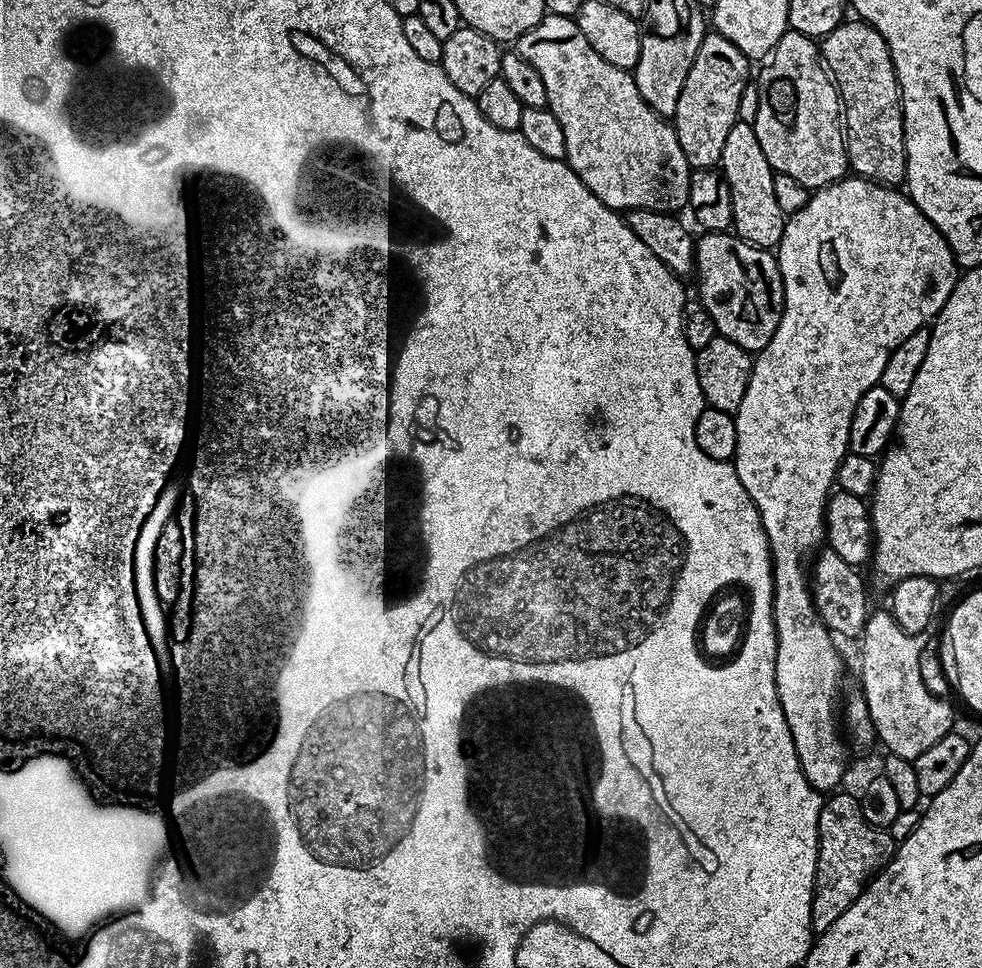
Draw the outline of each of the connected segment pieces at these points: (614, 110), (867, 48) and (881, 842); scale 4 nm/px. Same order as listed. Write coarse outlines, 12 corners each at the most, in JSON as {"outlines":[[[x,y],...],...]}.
{"outlines":[[[573,17],[514,41],[606,206],[676,214],[675,127]],[[848,18],[818,47],[849,169],[903,185],[904,108],[882,34]],[[844,791],[818,818],[816,934],[891,860],[891,831]]]}

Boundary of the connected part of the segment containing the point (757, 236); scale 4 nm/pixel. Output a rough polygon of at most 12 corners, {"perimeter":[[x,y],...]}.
{"perimeter":[[753,125],[730,126],[718,168],[735,235],[775,249],[786,217]]}

